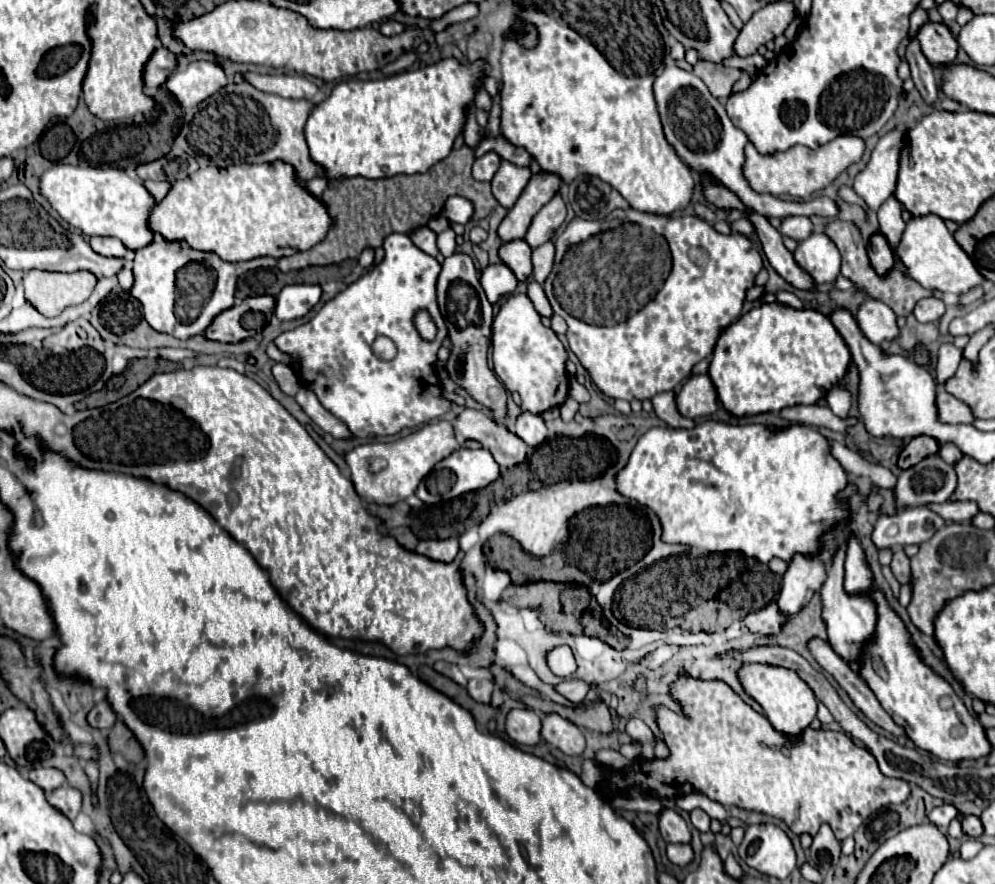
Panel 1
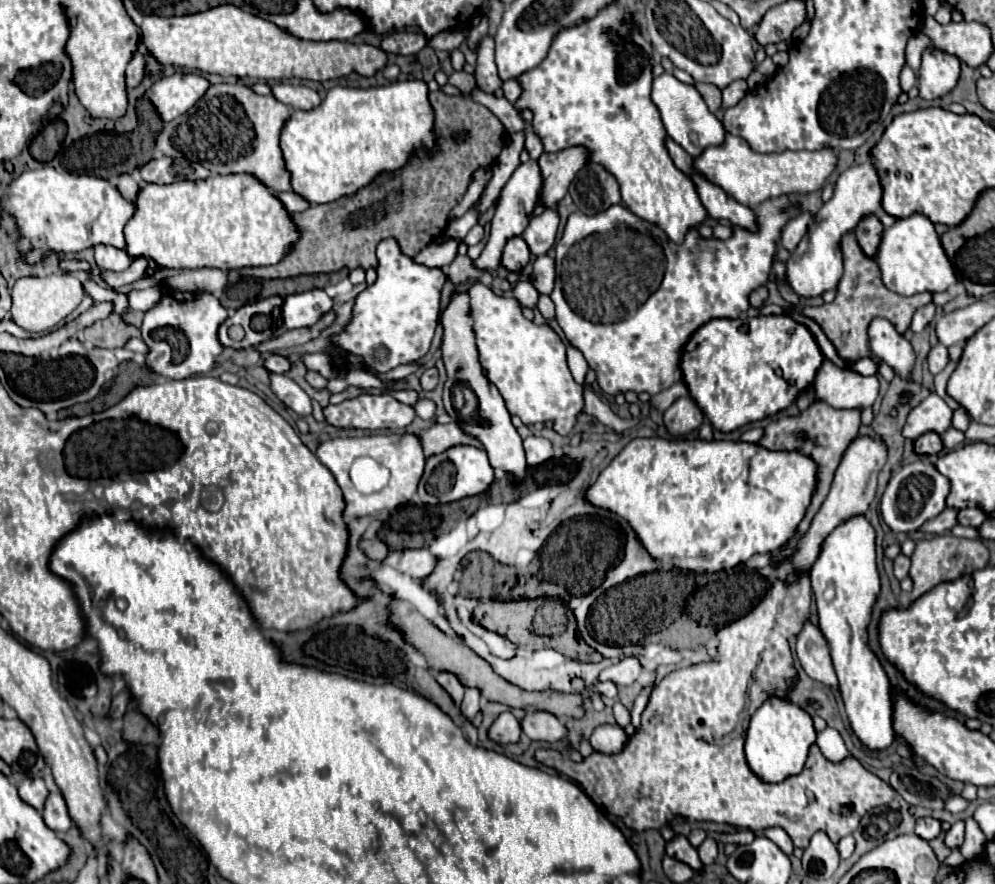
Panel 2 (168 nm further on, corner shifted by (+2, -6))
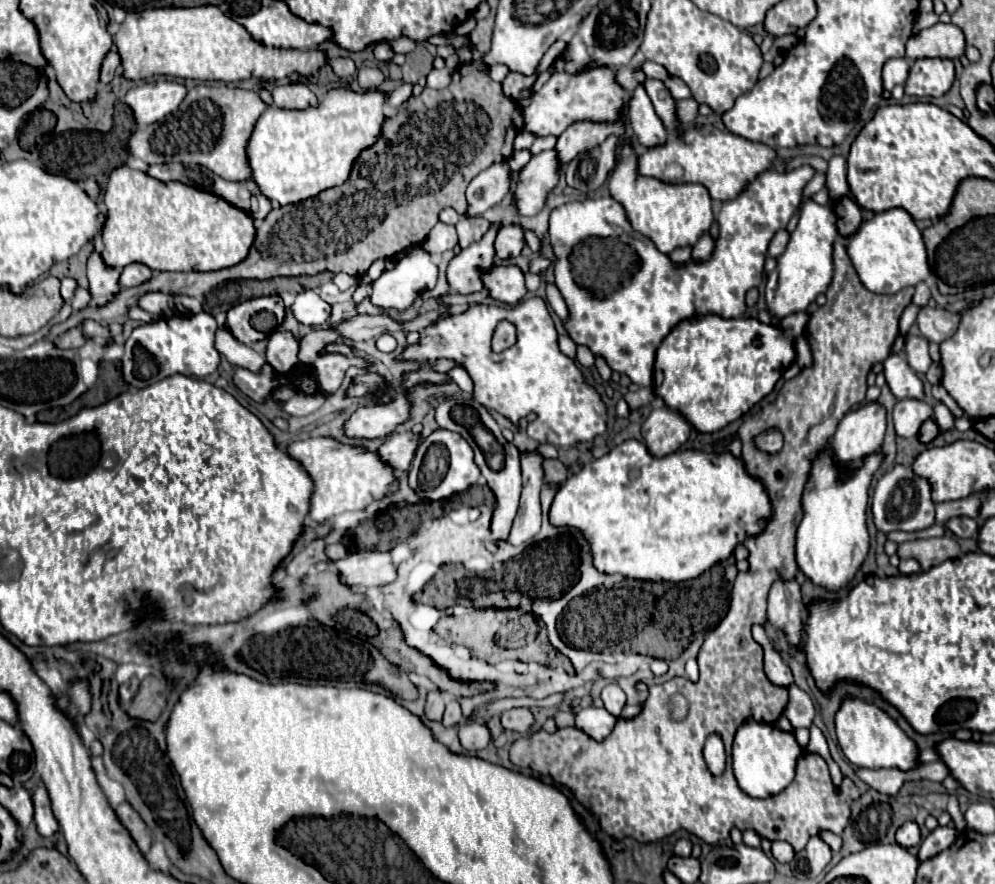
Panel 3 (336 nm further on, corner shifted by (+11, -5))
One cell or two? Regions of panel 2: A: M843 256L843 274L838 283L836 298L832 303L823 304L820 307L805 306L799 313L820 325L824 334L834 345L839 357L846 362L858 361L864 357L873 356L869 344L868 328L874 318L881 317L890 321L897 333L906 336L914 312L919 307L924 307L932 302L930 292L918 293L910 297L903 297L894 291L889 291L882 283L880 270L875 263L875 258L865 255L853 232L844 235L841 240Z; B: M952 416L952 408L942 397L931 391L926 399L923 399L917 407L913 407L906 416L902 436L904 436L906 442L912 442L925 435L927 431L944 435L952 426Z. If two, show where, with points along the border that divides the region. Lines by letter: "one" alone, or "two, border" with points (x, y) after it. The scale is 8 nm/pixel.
A: one
B: one

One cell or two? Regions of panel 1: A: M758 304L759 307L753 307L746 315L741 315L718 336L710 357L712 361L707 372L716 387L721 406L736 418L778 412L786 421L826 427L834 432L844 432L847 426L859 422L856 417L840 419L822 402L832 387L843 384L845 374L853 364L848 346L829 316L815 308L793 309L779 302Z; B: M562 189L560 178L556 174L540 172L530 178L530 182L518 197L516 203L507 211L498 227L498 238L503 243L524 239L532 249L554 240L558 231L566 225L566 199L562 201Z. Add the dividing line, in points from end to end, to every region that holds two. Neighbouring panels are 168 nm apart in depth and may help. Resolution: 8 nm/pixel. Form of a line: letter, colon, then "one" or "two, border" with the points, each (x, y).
A: two, border (822, 402), (785, 406), (778, 412)
B: two, border (561, 191), (557, 191), (531, 219), (524, 238)

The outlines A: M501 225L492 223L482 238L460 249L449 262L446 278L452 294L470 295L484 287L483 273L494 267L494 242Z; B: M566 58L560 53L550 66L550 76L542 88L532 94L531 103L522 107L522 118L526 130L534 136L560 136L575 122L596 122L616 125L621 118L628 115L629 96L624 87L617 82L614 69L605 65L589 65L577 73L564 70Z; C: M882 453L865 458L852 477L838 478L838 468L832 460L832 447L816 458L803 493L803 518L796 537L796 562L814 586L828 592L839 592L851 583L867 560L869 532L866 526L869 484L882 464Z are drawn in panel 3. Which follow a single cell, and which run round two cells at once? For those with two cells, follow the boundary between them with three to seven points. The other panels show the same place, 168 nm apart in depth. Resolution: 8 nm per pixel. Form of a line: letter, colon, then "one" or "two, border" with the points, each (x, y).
A: one
B: one
C: one

